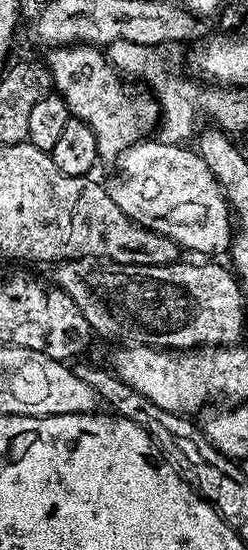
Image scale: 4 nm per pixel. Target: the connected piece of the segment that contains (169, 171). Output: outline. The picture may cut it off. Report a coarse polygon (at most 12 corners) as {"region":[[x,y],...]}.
{"region":[[143,139],[119,153],[110,198],[183,250],[230,248],[208,163]]}

